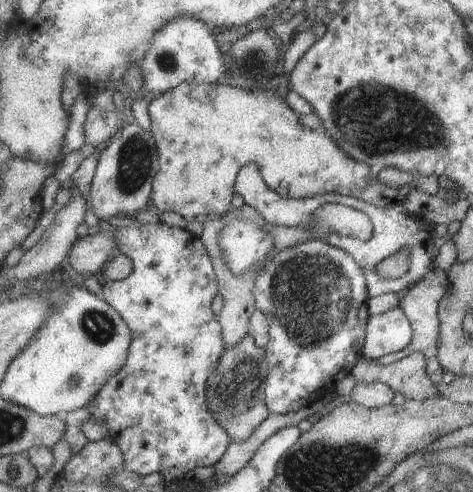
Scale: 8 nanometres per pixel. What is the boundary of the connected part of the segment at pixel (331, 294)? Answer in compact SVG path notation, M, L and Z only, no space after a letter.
M310 240L303 244L298 244L293 248L278 250L261 266L259 276L255 280L255 298L257 308L267 315L267 320L270 322L270 341L266 348L266 357L270 363L270 377L267 379L266 388L266 403L270 407L272 414L289 414L298 410L307 408L314 402L319 402L329 393L335 393L337 384L341 380L345 380L345 376L351 375L355 366L364 357L363 346L366 345L367 326L370 318L369 301L370 294L367 290L367 278L363 267L357 264L357 261L346 251L332 245L331 243L321 242L321 240Z

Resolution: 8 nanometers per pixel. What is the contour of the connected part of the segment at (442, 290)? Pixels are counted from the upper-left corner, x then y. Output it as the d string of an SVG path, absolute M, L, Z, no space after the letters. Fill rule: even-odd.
M435 266L428 274L421 279L421 282L415 283L415 285L405 292L405 295L401 299L400 307L405 311L411 321L414 328L414 337L411 344L401 352L391 353L387 356L376 359L377 364L390 365L397 361L403 360L405 357L419 353L423 354L427 358L427 372L431 380L439 386L443 384L442 374L444 369L438 359L438 340L439 334L441 334L441 321L439 320L439 308L442 298L446 296L447 289L450 288L450 278L448 274L440 268Z

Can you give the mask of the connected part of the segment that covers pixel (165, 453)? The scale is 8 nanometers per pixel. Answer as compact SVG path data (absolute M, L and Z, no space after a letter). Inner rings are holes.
M161 220L157 224L113 228L118 252L133 260L133 272L121 281L102 279L99 296L121 314L134 340L127 364L91 400L89 414L107 422L107 438L123 453L123 466L128 471L145 476L177 467L189 475L197 466L215 466L232 440L207 406L207 381L219 368L221 354L226 352L225 346L221 346L221 334L213 334L211 302L219 292L219 282L211 254L198 236Z

